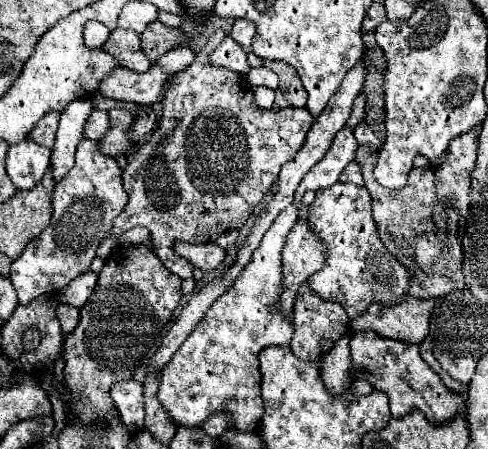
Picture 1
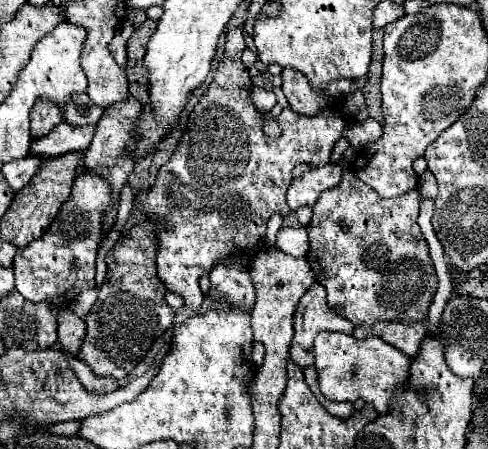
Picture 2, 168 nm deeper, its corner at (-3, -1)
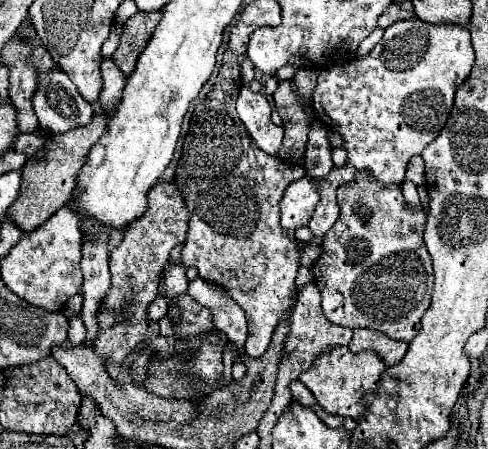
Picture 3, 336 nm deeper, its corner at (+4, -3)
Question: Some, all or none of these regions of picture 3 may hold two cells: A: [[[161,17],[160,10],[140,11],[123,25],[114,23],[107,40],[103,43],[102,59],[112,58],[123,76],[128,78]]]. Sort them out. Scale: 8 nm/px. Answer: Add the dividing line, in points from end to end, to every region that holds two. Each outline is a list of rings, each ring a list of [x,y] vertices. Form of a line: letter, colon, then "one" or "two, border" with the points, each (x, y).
A: two, border (122, 25), (118, 45), (112, 57)

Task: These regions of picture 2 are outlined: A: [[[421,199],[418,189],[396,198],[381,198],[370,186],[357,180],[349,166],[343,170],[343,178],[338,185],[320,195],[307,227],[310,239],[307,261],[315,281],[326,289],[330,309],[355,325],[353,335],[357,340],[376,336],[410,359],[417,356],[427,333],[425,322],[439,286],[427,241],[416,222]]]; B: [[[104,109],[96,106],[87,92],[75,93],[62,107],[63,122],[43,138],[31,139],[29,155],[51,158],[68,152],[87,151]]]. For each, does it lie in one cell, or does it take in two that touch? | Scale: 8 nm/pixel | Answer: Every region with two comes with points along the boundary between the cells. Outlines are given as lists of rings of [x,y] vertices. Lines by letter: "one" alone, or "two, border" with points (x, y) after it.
A: two, border (425, 321), (406, 323), (397, 320), (377, 320), (370, 326), (362, 324), (355, 327)
B: two, border (63, 122), (72, 126), (91, 125), (94, 127)

